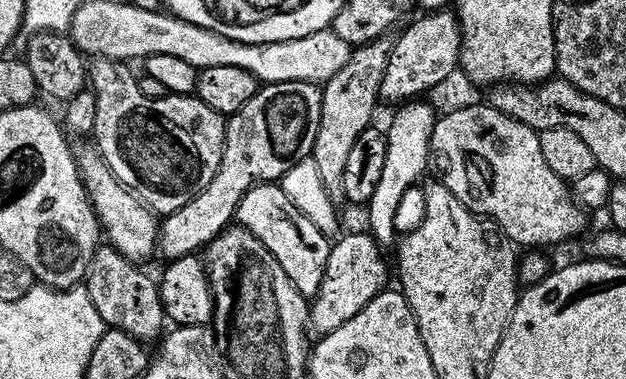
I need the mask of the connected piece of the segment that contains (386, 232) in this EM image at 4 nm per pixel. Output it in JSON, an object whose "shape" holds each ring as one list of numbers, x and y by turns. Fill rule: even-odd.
{"shape":[[422,99,403,102,395,108,395,111,396,113,384,131,387,137,387,145,381,180,378,181,377,188,374,189,371,201,366,205,368,231,384,249,388,249,388,246,395,244,396,217,408,189,429,168,431,158,429,143,437,120,434,107]]}

